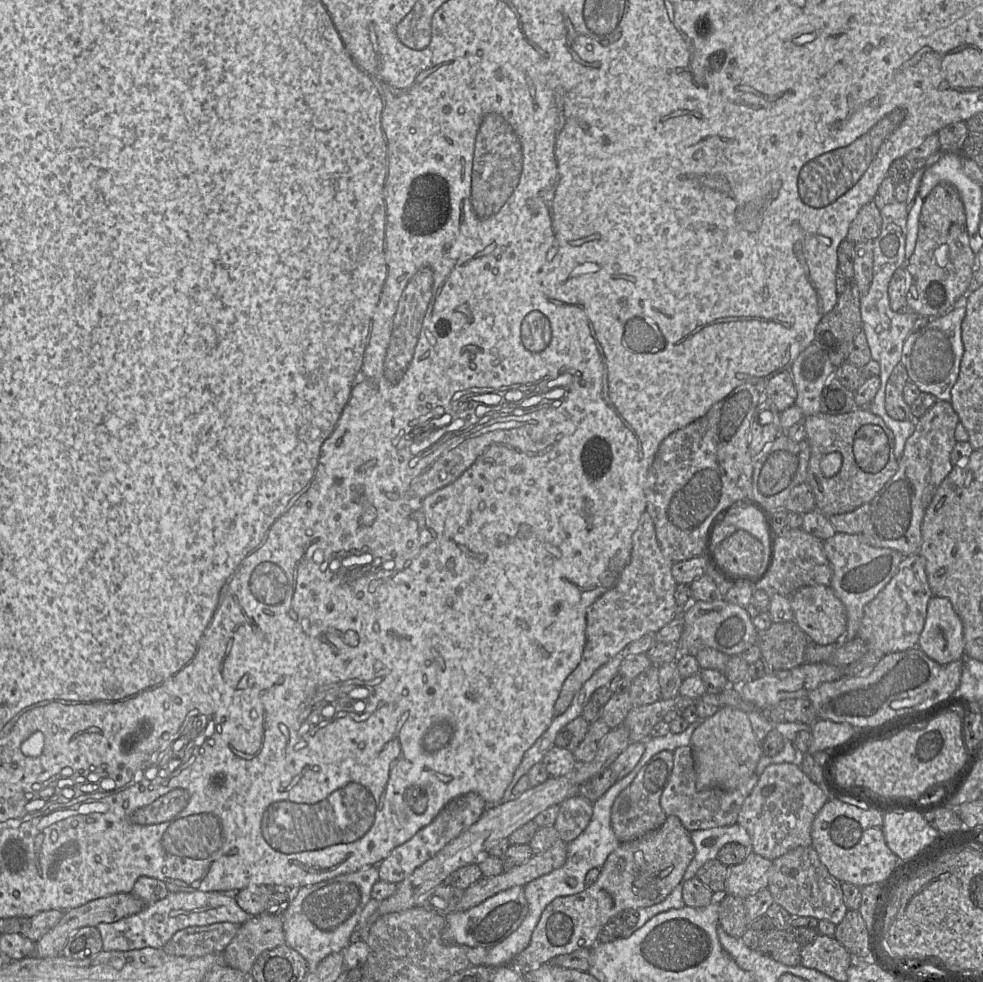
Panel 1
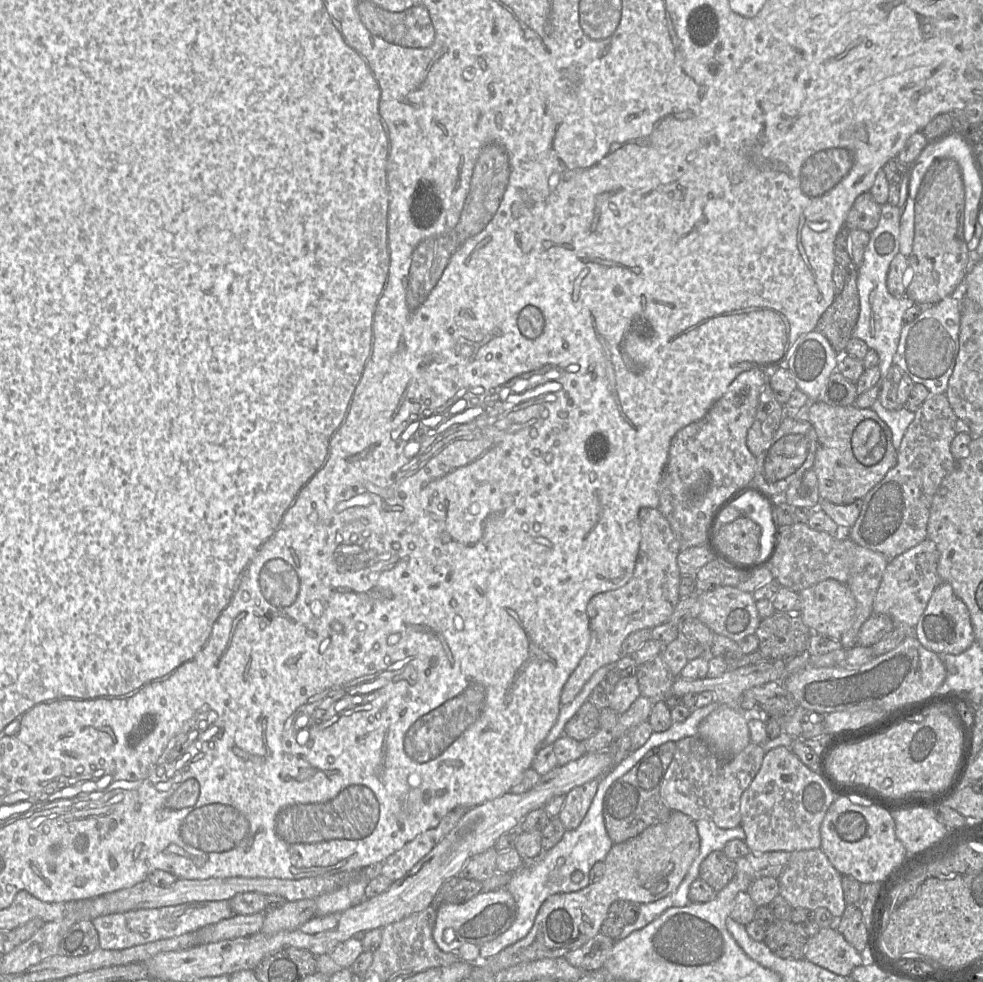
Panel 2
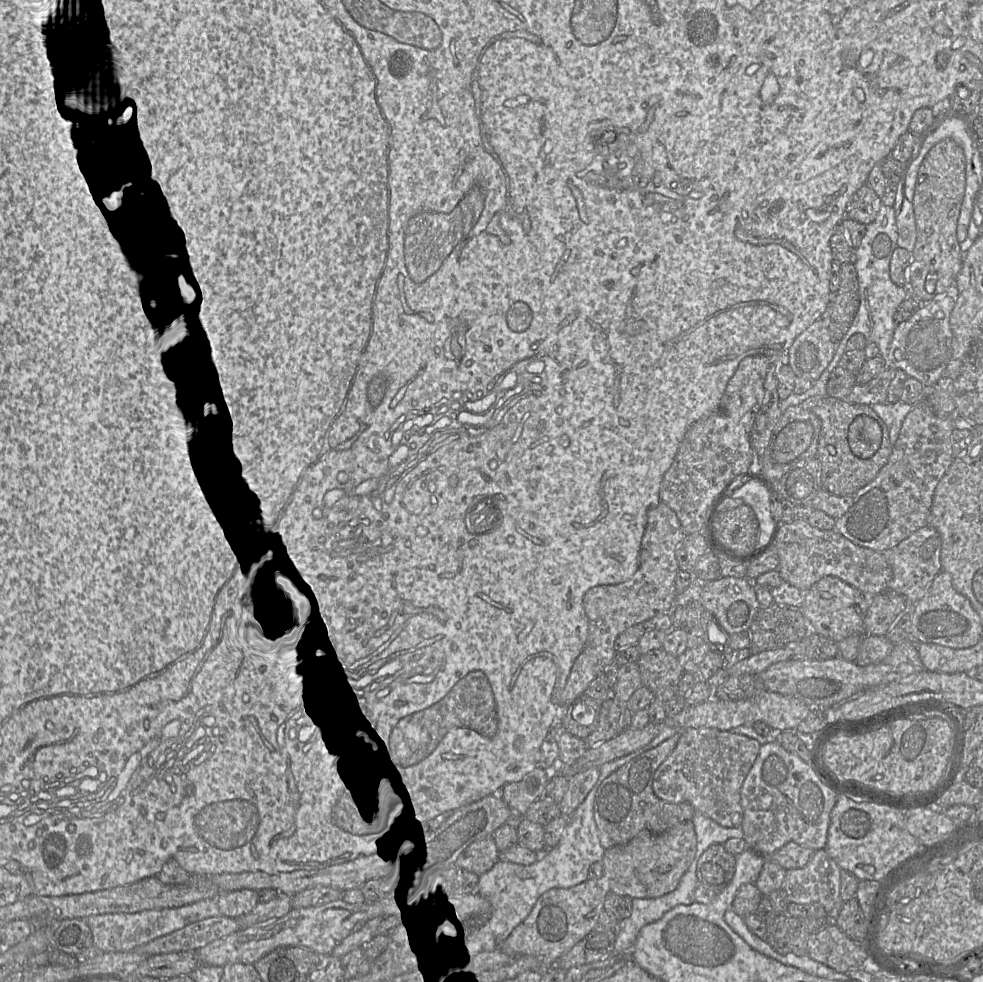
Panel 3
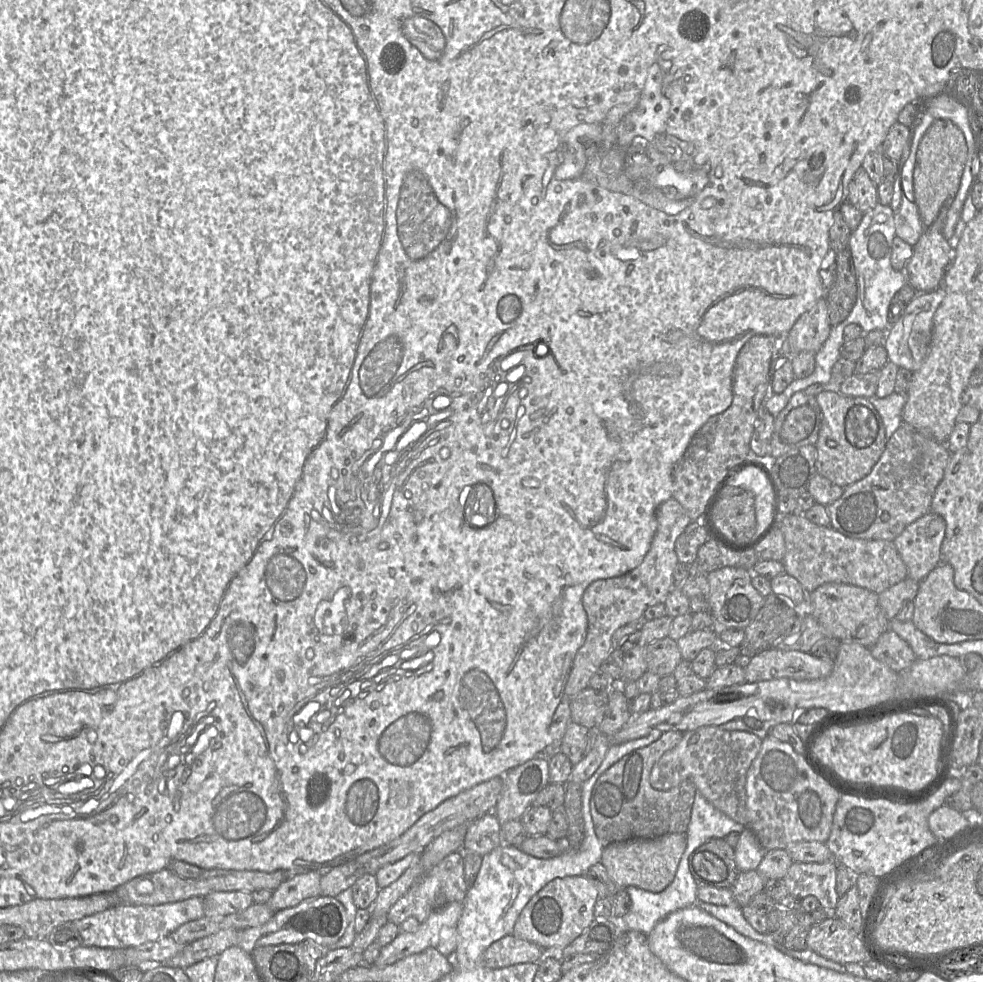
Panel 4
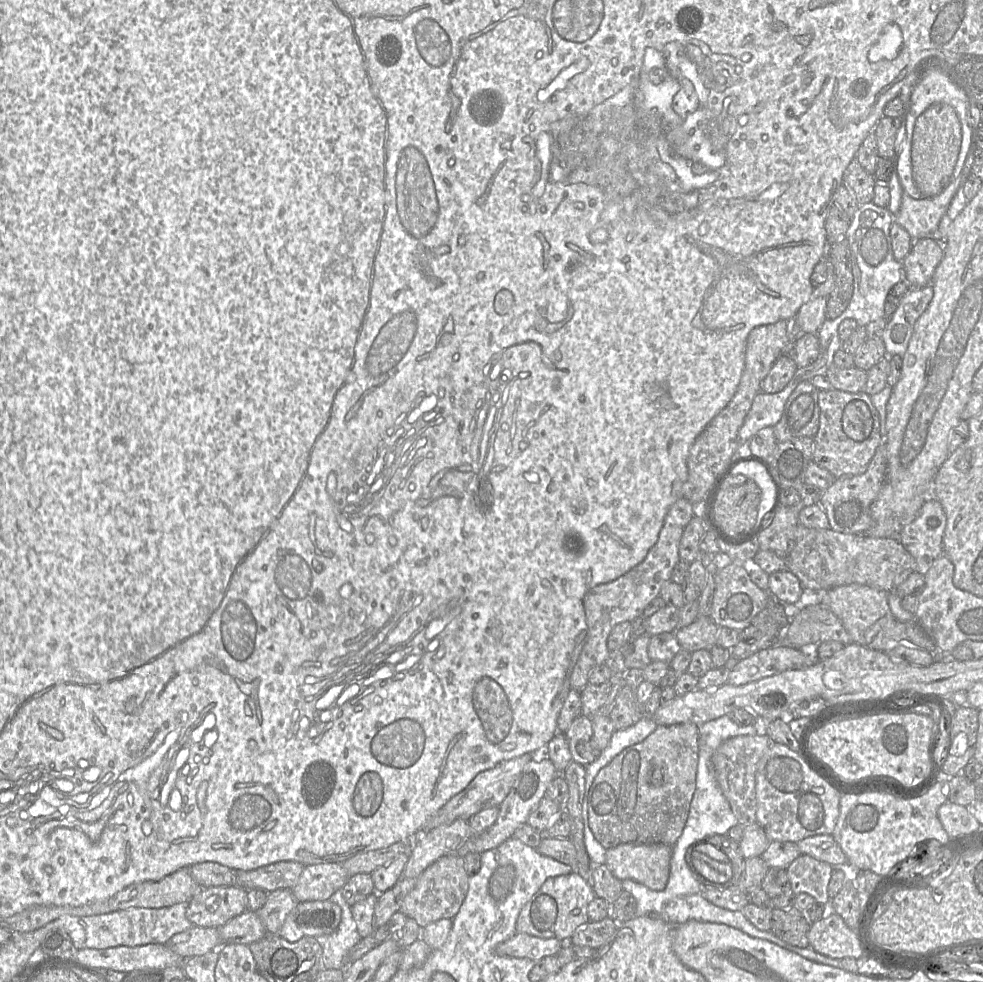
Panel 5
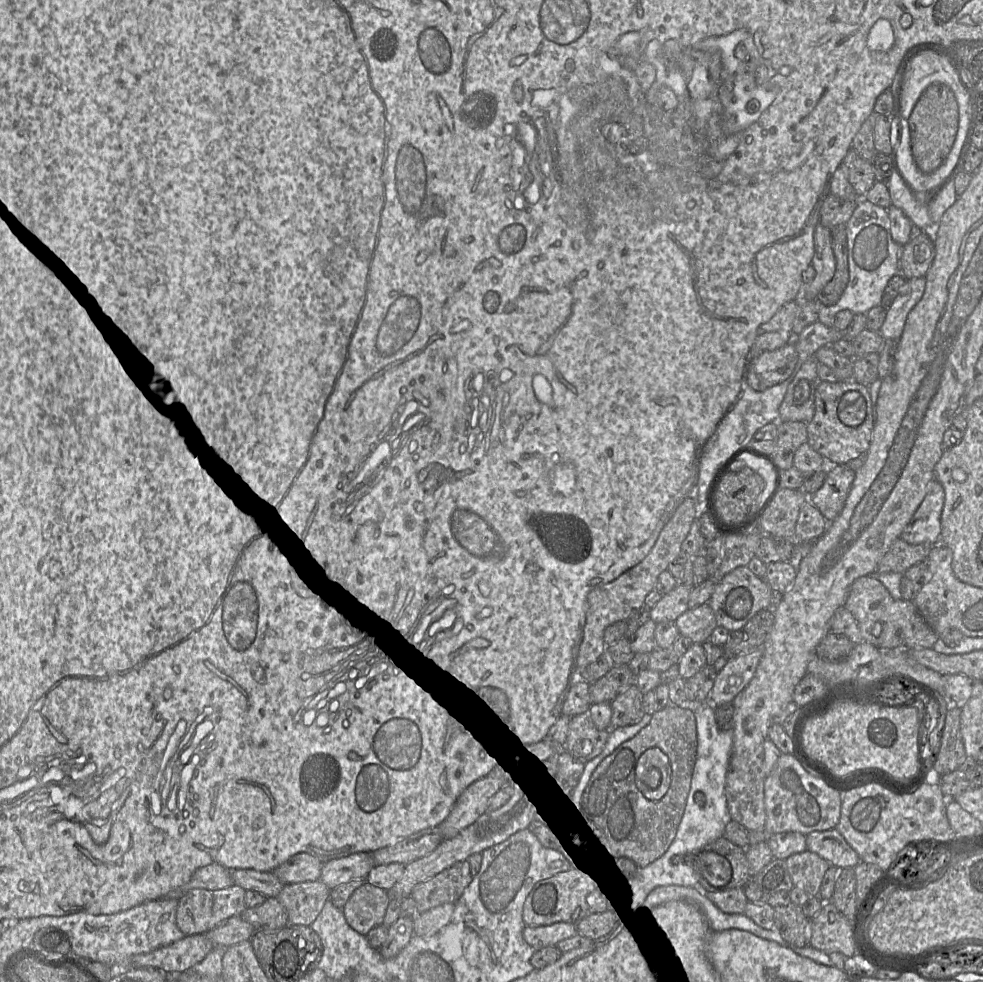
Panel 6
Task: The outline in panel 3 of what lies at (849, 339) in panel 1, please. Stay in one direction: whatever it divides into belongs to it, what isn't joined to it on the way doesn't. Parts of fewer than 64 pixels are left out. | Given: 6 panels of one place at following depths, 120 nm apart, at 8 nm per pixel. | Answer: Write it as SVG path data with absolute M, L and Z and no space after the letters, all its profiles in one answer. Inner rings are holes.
M854 261L840 265L840 284L822 314L831 339L840 343L851 327L860 306L857 270Z

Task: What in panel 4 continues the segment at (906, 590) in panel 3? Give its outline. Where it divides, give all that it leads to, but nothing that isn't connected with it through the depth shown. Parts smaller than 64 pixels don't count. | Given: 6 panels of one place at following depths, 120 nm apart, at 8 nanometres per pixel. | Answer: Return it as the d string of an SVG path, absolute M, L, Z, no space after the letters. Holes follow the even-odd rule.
M930 510L897 536L893 543L907 567L908 578L921 582L942 561L941 546L944 540L946 523L943 517Z

